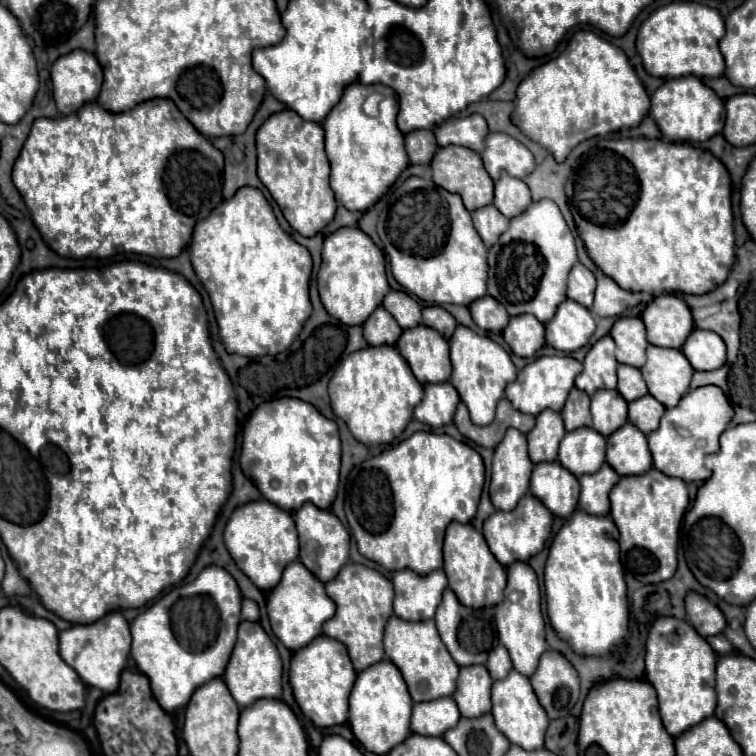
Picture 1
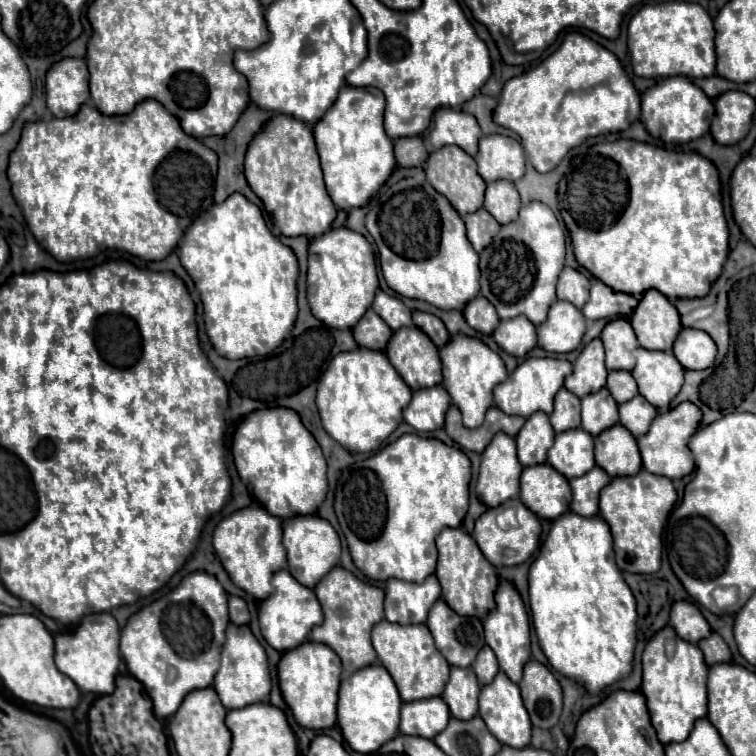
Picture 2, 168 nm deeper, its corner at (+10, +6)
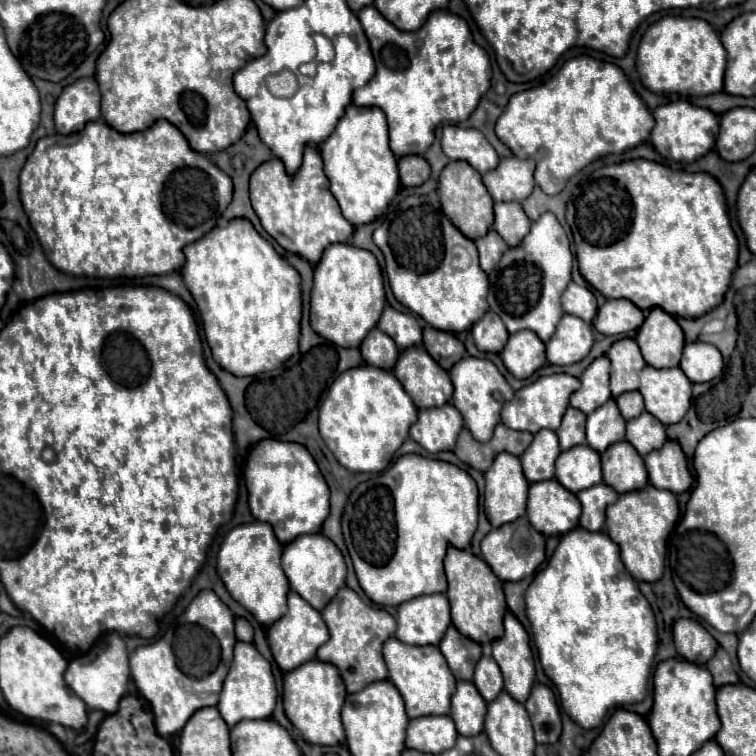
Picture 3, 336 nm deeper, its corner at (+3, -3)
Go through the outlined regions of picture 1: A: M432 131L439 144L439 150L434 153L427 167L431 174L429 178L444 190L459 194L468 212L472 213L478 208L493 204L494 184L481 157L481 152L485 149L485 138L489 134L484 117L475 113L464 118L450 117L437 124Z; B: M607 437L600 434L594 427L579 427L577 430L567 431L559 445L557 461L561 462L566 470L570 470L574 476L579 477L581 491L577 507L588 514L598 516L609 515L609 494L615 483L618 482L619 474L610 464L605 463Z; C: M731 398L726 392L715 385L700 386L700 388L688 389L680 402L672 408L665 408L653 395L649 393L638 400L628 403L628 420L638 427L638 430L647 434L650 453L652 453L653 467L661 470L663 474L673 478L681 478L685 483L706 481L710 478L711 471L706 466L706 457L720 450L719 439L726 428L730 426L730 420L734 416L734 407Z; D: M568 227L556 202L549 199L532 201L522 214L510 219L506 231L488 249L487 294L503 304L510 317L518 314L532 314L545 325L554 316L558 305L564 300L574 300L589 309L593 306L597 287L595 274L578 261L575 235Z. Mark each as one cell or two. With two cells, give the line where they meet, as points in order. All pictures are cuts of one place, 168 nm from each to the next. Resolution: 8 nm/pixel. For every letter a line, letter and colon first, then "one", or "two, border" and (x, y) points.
A: two, border (439, 147), (454, 143), (464, 145), (480, 153)
B: two, border (604, 462), (592, 473), (584, 473), (578, 476)
C: two, border (667, 409), (661, 415), (657, 427), (647, 435)
D: two, border (577, 261), (570, 267), (567, 274), (565, 291), (567, 298)

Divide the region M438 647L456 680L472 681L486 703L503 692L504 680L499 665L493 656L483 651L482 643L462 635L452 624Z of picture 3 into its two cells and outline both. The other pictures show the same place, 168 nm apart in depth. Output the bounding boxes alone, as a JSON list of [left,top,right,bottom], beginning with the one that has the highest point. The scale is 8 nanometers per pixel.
[[438,624,486,681],[472,654,503,703]]

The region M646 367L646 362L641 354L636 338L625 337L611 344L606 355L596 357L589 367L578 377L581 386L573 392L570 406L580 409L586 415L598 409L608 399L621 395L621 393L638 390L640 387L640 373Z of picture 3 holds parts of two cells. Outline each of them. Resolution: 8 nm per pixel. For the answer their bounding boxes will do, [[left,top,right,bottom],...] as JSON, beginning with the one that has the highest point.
[[606,337,646,398],[570,355,612,415]]

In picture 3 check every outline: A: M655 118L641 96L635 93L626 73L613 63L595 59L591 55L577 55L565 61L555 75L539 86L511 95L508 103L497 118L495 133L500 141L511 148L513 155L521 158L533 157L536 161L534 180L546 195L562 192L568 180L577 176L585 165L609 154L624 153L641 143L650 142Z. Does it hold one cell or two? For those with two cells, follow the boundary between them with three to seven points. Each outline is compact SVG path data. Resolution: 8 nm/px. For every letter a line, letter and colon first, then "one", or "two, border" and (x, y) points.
A: one

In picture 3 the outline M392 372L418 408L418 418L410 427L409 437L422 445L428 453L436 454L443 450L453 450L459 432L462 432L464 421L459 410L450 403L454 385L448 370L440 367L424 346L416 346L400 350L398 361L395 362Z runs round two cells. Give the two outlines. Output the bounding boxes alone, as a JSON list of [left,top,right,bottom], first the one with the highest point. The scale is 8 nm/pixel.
[[392,346,454,410],[410,404,464,453]]

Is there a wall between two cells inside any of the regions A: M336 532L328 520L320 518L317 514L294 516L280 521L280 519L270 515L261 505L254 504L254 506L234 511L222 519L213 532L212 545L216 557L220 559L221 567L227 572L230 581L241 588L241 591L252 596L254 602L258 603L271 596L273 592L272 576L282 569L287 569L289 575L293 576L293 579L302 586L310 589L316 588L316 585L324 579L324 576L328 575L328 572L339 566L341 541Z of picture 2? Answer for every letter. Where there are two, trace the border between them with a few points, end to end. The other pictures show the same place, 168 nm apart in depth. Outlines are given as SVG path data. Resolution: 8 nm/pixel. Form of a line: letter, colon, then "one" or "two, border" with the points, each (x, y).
A: two, border (283, 521), (281, 524), (280, 543), (284, 549), (287, 568)

